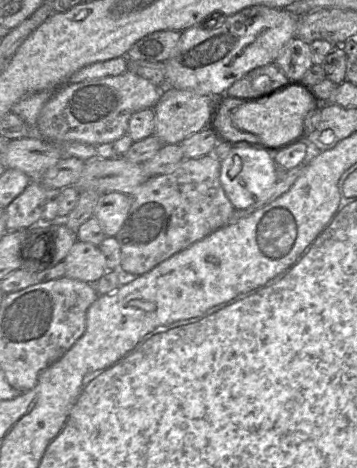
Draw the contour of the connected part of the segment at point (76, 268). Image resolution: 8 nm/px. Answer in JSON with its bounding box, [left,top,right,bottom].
[63,241,106,284]

